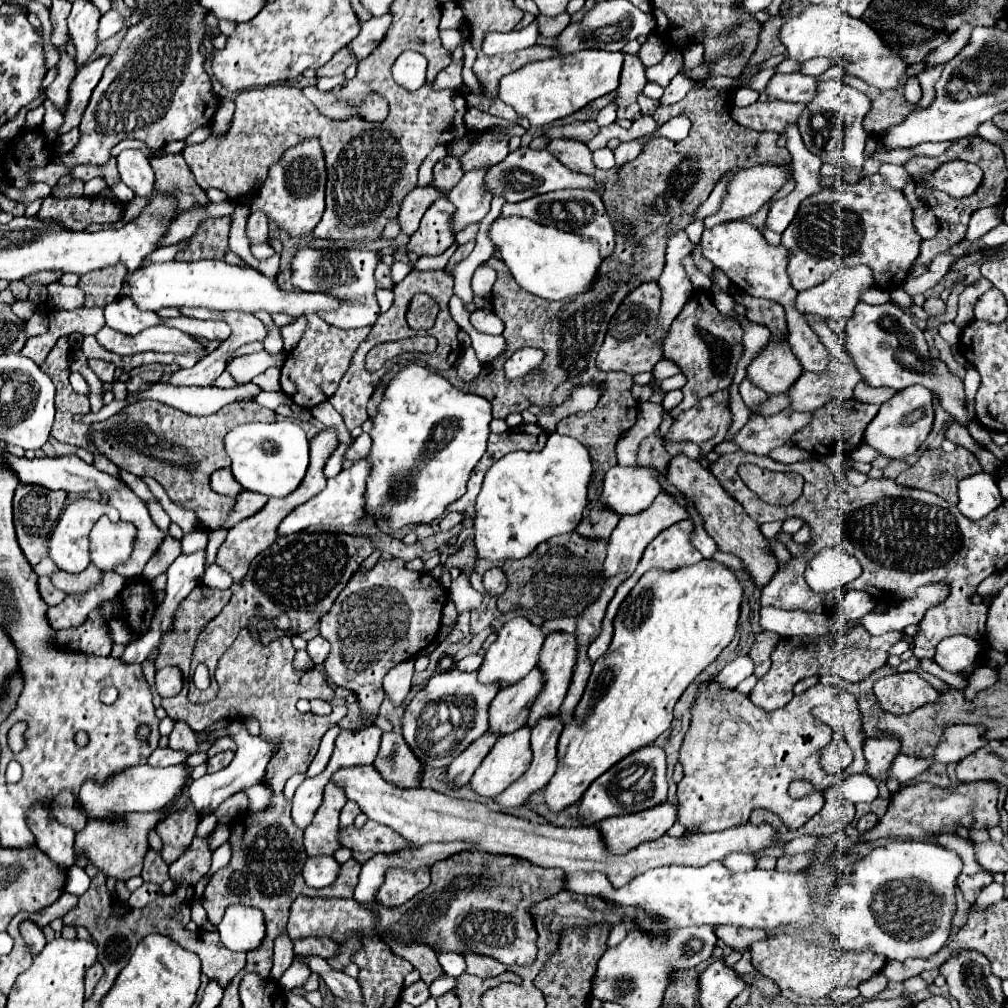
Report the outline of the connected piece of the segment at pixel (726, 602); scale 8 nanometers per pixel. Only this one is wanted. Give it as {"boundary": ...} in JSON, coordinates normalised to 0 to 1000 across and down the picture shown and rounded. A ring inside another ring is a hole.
{"boundary":[[[697,555],[693,561],[670,568],[652,568],[650,564],[634,574],[632,582],[624,588],[622,596],[618,596],[610,612],[610,628],[602,648],[588,659],[580,688],[568,705],[568,715],[559,717],[553,735],[553,765],[545,773],[539,791],[547,807],[555,807],[572,797],[594,769],[624,747],[646,739],[664,723],[668,701],[676,688],[727,636],[735,594],[737,584],[727,566],[707,555]]]}

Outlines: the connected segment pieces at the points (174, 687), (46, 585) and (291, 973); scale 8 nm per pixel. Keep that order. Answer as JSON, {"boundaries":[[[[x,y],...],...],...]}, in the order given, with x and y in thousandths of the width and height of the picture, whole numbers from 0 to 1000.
{"boundaries":[[[[162,662],[154,670],[154,682],[160,691],[172,691],[182,682],[182,672],[174,662]]],[[[45,570],[45,572],[39,572],[37,582],[39,582],[41,594],[43,594],[47,600],[59,600],[59,596],[63,596],[63,592],[64,592],[63,586],[59,586],[59,584],[55,584],[55,582],[51,580],[51,574],[49,574],[47,570]]],[[[291,953],[291,957],[289,957],[289,959],[283,963],[283,967],[277,971],[277,977],[279,977],[281,983],[289,983],[289,981],[293,981],[293,979],[299,979],[299,977],[305,973],[307,967],[309,967],[309,963],[307,963],[307,959],[305,959],[303,955]]]]}

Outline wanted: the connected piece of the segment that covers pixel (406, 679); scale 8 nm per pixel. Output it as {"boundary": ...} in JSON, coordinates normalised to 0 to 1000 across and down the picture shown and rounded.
{"boundary":[[[400,656],[392,664],[388,664],[382,672],[382,688],[390,695],[392,701],[398,701],[406,684],[408,684],[408,672],[410,672],[410,656]]]}

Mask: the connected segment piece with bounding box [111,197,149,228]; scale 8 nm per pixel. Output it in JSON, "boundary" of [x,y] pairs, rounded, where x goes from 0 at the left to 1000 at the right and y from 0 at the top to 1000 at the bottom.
{"boundary":[[[133,195],[128,203],[124,204],[124,213],[122,218],[117,219],[116,221],[112,221],[110,224],[114,225],[122,225],[125,221],[134,219],[139,211],[142,209],[143,205],[148,201],[148,197],[145,195]]]}

